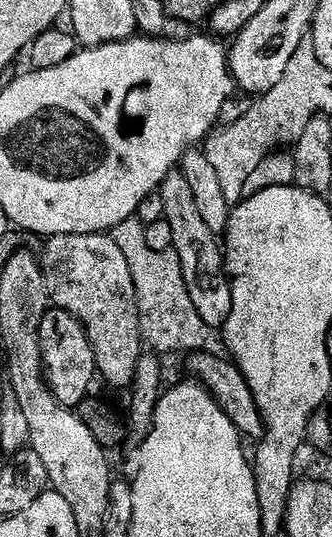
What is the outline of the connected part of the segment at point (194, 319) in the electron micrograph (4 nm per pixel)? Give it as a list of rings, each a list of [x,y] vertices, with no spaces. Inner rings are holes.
[[[137,216],[124,219],[112,231],[116,247],[124,251],[124,259],[128,259],[128,267],[132,270],[132,279],[136,283],[136,299],[142,324],[142,340],[158,353],[183,353],[189,355],[205,350],[212,337],[212,331],[204,319],[200,319],[200,311],[192,304],[188,295],[188,287],[184,283],[184,271],[180,267],[180,259],[173,249],[168,251],[152,251],[148,247],[146,226]]]

